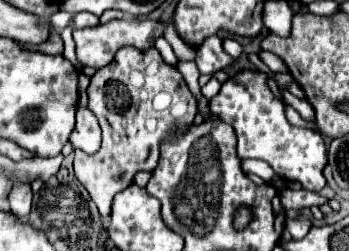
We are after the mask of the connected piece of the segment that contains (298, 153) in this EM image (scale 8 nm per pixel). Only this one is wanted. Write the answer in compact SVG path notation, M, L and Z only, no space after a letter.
M238 70L232 78L222 82L220 92L210 100L212 116L230 124L238 138L238 156L268 162L278 176L288 182L300 182L304 190L320 192L326 184L322 174L326 166L326 146L320 132L288 124L284 116L284 102L278 100L270 86L268 76L260 70Z

